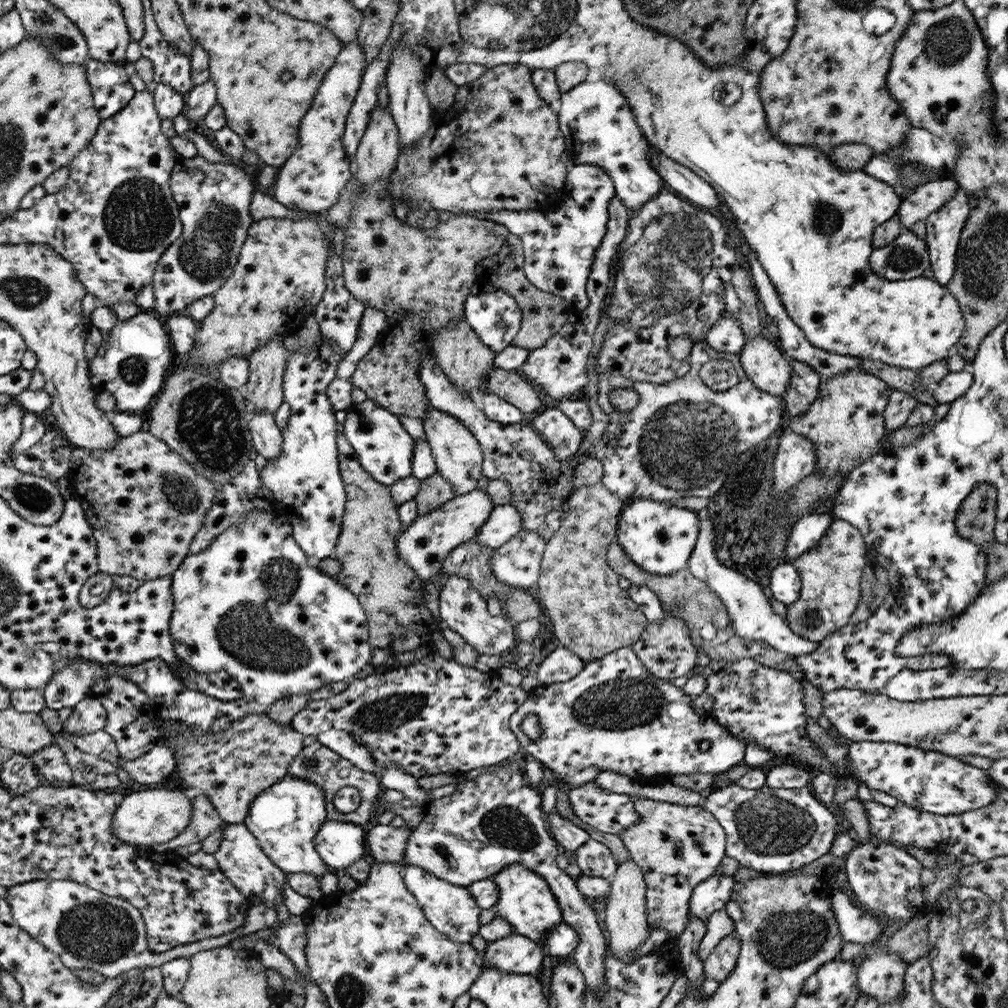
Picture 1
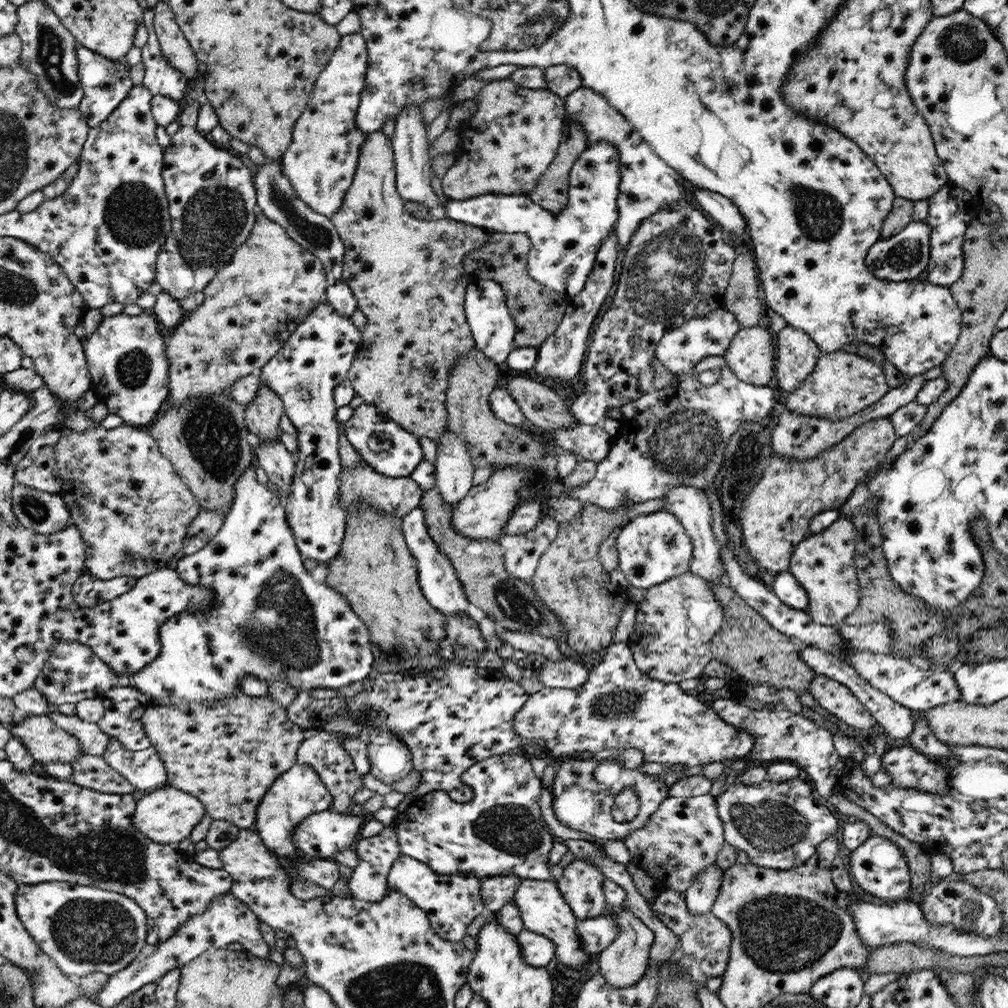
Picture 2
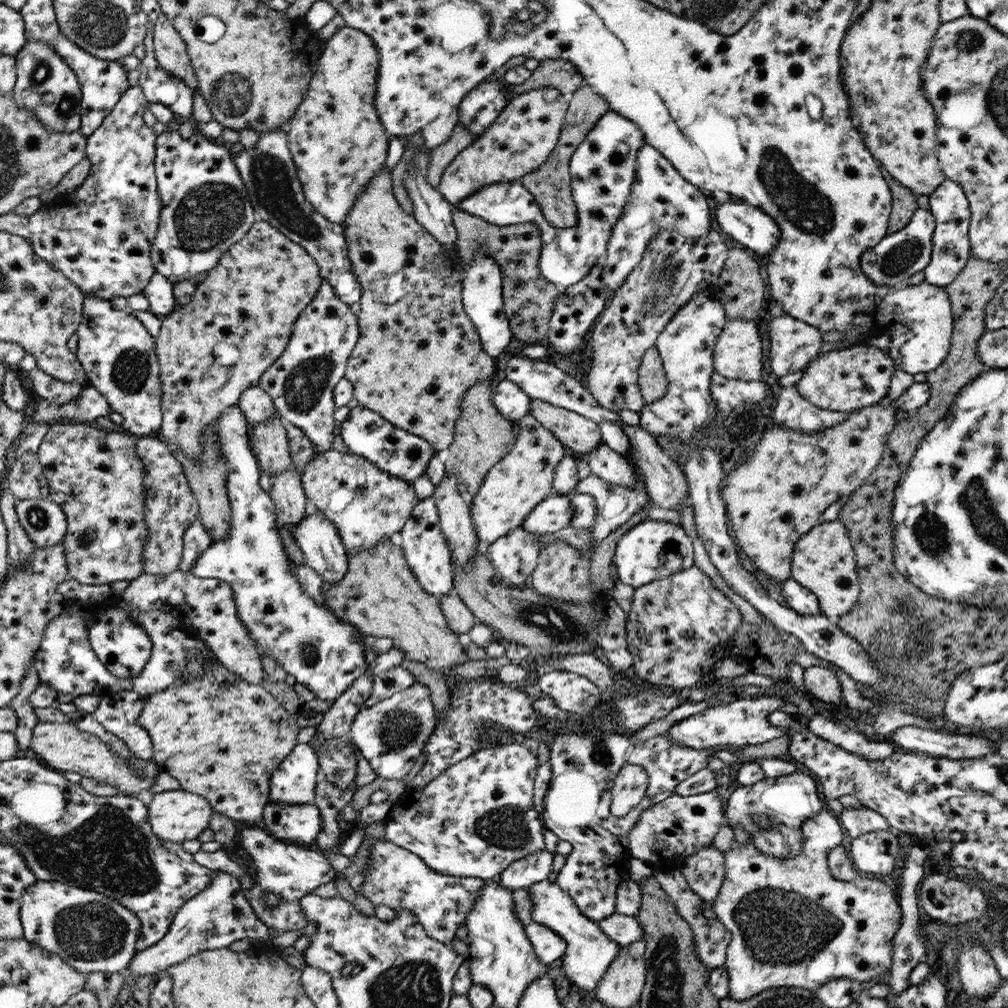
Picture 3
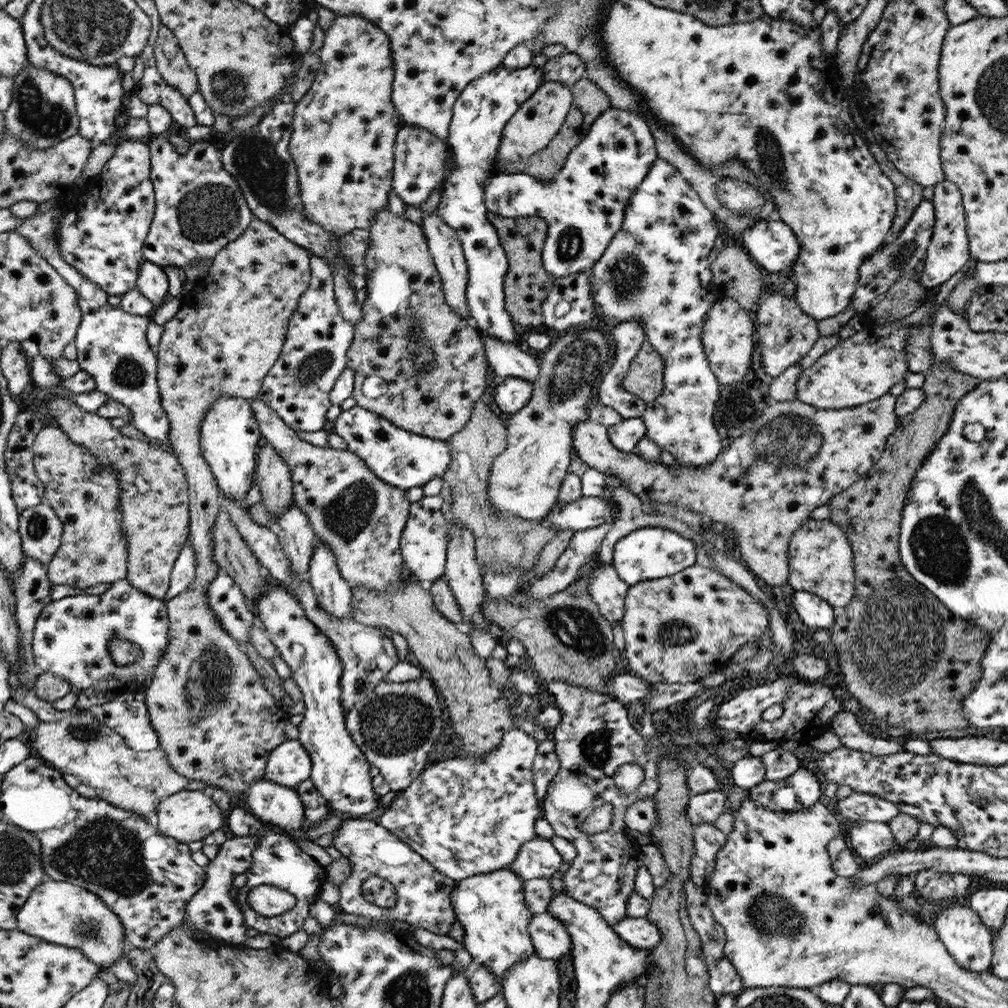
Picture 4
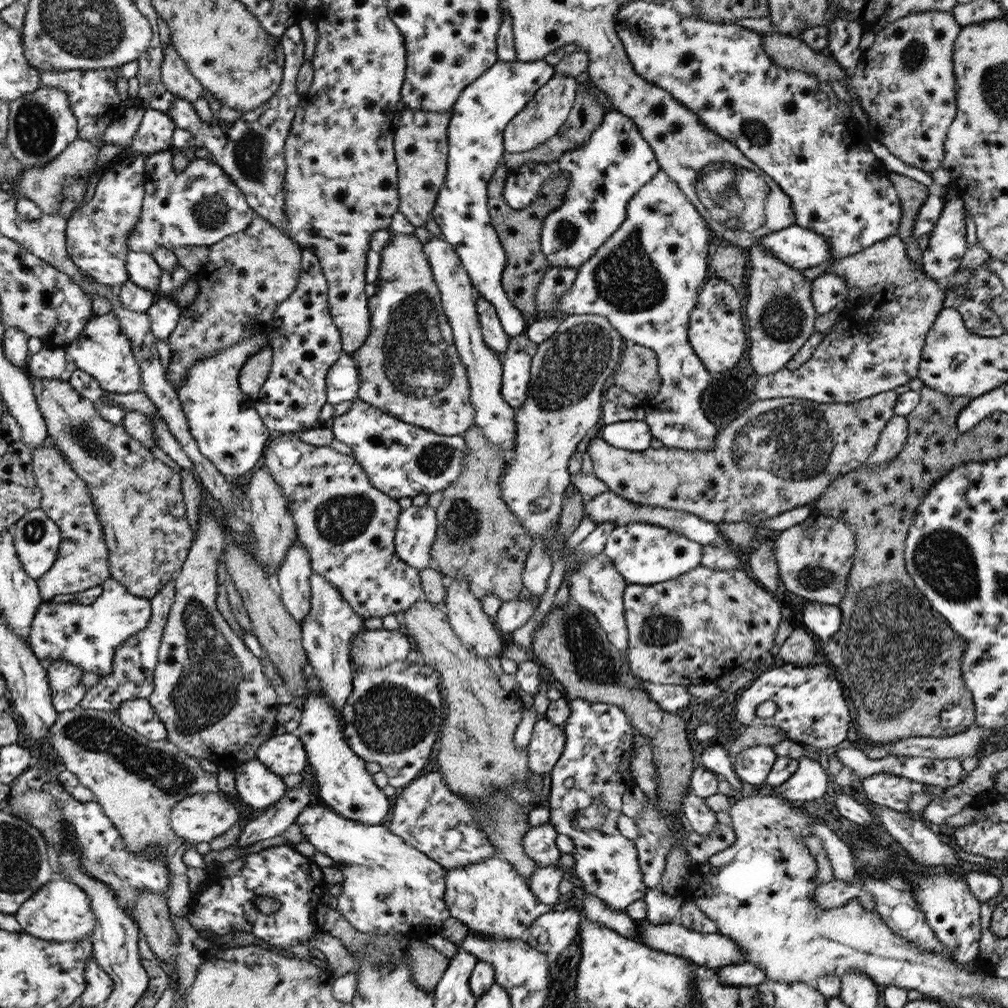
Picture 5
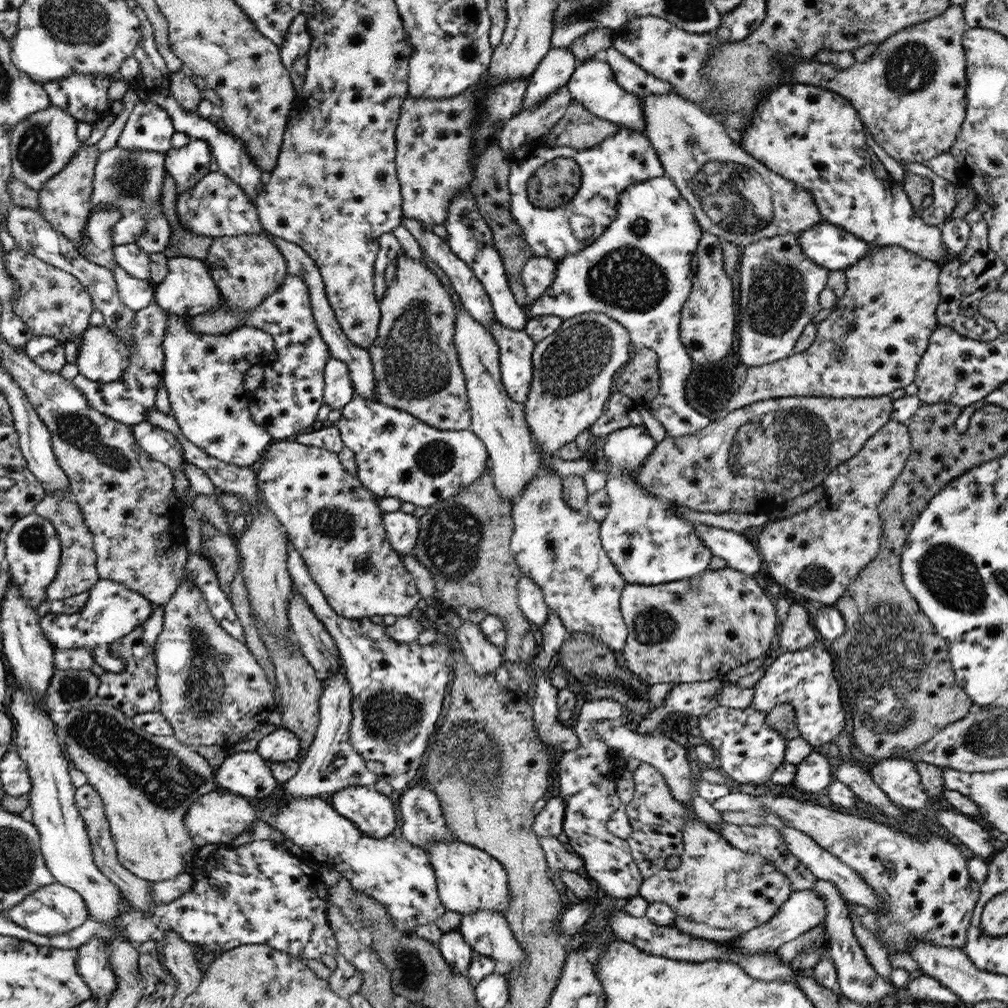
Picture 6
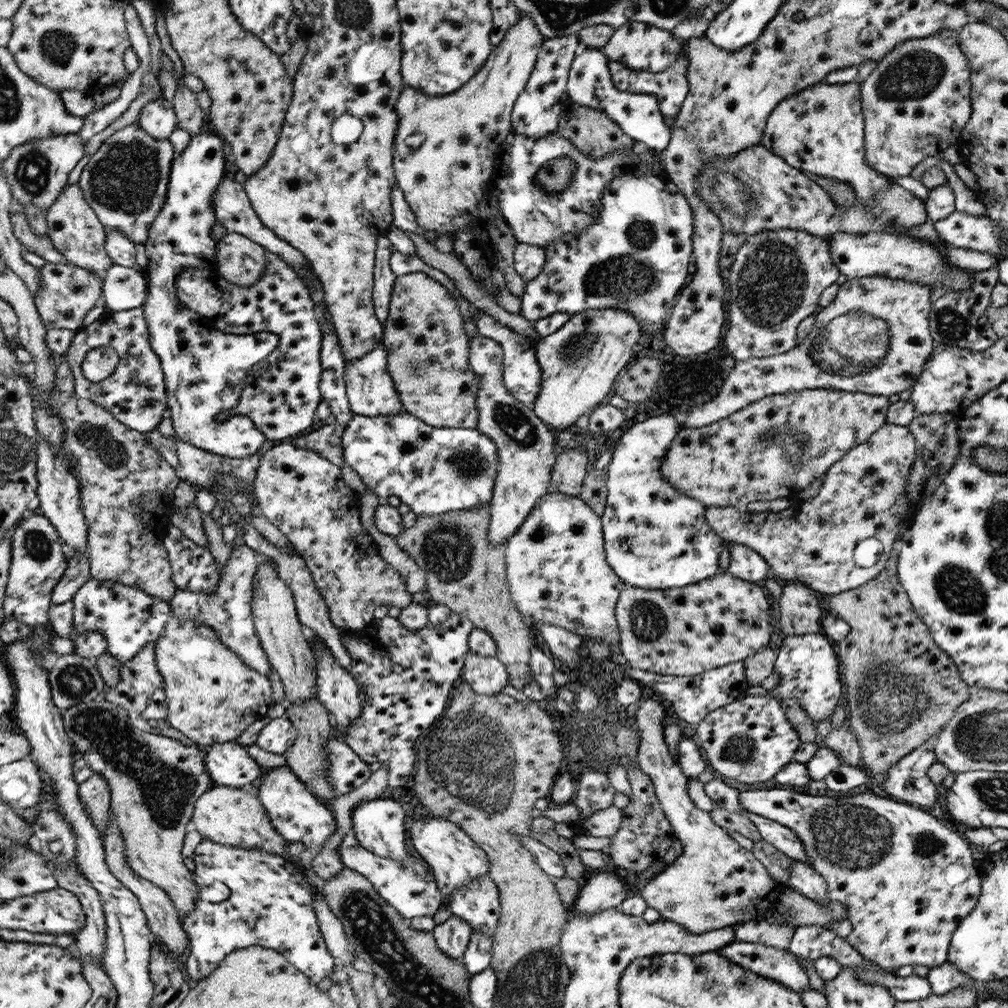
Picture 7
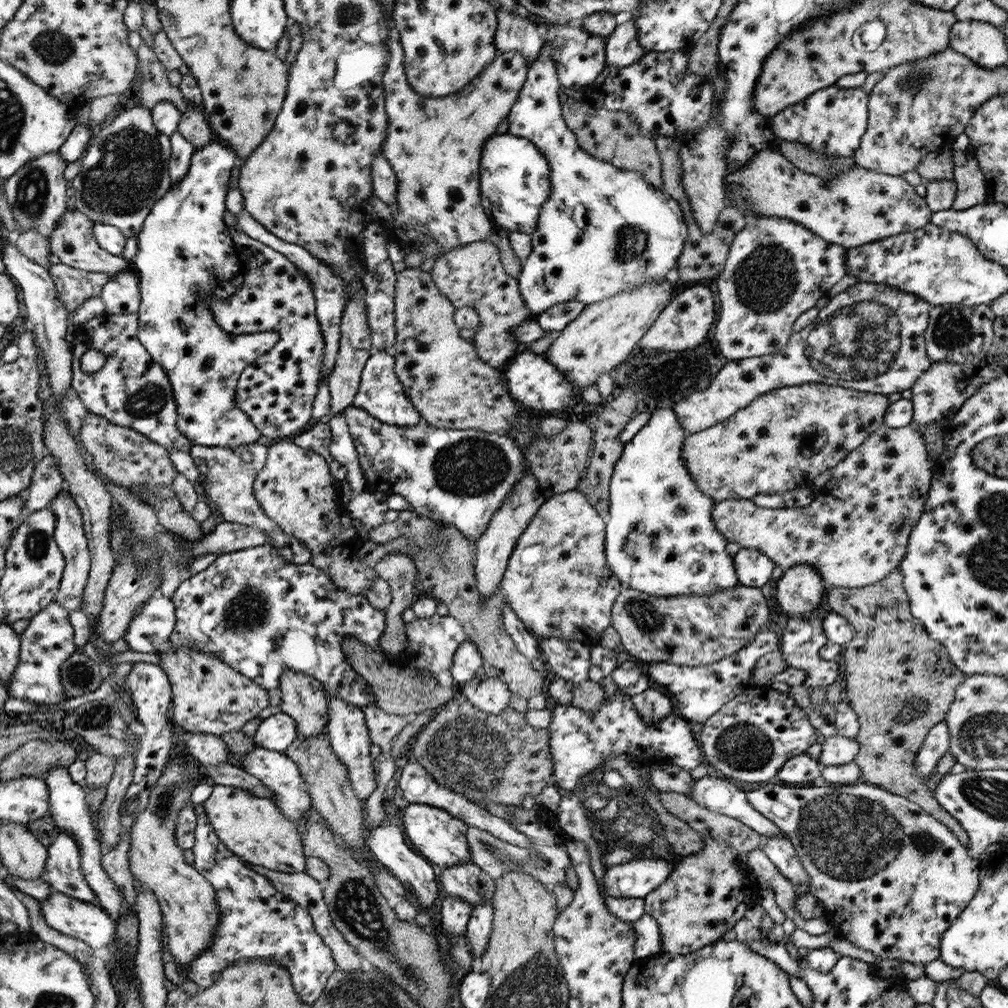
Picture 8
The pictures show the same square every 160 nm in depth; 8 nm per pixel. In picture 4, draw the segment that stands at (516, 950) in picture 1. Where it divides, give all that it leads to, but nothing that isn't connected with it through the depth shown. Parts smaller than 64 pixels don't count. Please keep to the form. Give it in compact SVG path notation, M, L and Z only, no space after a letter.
M547 911L533 916L529 922L529 935L536 953L544 959L556 961L572 948L566 927Z

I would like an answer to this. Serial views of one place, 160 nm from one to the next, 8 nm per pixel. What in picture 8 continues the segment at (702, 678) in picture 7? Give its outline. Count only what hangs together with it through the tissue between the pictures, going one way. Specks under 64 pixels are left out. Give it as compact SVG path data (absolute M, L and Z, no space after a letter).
M767 628L752 638L752 643L716 663L699 666L679 666L664 662L648 663L642 667L652 682L660 684L676 702L676 713L698 727L706 723L727 702L741 696L752 688L752 671L758 660L773 651L779 650L778 636Z

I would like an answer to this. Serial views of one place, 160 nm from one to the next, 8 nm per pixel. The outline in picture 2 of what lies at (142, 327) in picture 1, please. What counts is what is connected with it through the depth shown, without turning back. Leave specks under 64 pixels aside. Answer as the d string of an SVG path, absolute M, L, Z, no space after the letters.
M122 312L103 317L96 332L84 337L84 349L94 396L106 404L110 413L123 418L126 425L150 427L148 424L159 416L160 405L170 392L169 359L158 322L148 313L128 316Z

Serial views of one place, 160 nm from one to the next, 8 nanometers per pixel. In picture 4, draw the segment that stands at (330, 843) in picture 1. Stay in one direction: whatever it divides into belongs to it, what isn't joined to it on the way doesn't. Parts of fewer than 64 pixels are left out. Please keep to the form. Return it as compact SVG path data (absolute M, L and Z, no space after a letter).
M259 778L258 781L253 782L244 804L254 817L263 823L272 824L277 831L287 835L300 835L305 826L305 808L298 793L293 788L280 786L272 780Z

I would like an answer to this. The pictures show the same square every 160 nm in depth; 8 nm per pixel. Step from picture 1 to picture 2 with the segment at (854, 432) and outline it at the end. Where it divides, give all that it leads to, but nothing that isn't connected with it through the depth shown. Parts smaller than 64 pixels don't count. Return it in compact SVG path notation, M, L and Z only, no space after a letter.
M824 352L810 377L789 393L787 409L802 416L821 416L830 420L848 418L878 402L889 391L883 367L869 358L850 352Z

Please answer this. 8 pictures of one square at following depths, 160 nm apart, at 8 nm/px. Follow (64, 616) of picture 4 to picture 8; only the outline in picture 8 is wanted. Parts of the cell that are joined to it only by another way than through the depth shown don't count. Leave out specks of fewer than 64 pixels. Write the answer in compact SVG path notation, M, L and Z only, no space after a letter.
M160 593L154 595L142 610L134 614L134 620L130 622L129 630L124 636L129 651L142 653L158 653L164 650L164 646L170 641L173 631L176 629L177 616L173 601Z

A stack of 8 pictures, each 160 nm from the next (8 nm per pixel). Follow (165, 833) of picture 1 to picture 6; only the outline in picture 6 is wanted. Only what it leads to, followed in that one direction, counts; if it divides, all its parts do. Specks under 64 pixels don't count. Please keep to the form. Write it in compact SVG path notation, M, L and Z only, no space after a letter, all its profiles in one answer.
M218 788L195 800L190 805L184 821L195 846L200 848L211 844L232 842L244 833L246 828L252 828L252 824L258 818L259 809L256 801Z

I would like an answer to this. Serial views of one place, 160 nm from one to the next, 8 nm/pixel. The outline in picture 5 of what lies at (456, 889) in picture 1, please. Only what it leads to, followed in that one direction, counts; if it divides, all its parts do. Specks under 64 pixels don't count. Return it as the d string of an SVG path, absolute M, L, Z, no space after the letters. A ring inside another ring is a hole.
M323 804L308 805L298 815L296 824L302 829L303 841L310 842L315 850L330 856L334 866L342 871L344 880L340 884L341 893L337 896L336 909L356 930L391 935L433 933L440 931L444 921L451 917L452 913L445 902L446 869L424 851L394 834L386 824L374 826L347 819ZM379 894L386 896L384 900L378 899Z

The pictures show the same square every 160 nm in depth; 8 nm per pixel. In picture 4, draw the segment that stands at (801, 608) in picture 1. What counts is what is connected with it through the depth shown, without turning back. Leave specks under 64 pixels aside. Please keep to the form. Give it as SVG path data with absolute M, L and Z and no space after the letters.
M808 519L790 539L788 584L795 590L816 594L840 612L854 599L852 545L843 530L829 519Z

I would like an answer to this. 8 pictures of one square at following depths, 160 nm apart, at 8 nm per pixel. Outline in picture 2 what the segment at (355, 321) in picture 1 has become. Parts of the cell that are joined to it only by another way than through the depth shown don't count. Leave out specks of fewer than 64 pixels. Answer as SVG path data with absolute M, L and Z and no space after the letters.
M282 160L267 161L263 166L256 167L254 183L257 186L260 213L272 222L285 227L294 242L298 242L298 245L321 259L329 283L325 300L332 303L334 310L341 311L341 314L345 316L352 316L356 309L360 308L360 303L351 287L344 281L345 244L337 227L333 225L332 219L327 215L318 214L300 198L292 185L292 180L285 174L285 164L282 164Z

